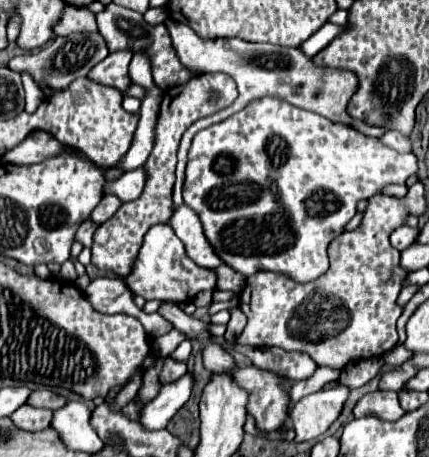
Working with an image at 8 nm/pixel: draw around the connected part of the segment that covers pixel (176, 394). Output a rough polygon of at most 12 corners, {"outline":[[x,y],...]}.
{"outline":[[193,374],[165,384],[147,402],[141,424],[159,430],[193,390]]}

